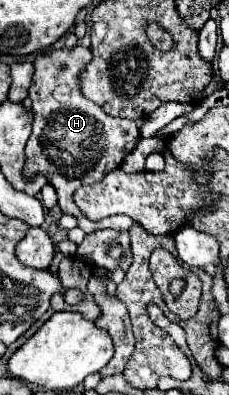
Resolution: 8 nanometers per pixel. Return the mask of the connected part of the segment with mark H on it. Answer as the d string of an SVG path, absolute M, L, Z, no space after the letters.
M76 45L72 49L54 49L50 53L38 53L34 59L34 77L32 77L32 85L30 85L30 99L32 99L32 111L34 111L34 129L32 135L26 143L26 161L32 163L34 171L44 173L48 183L56 189L58 193L58 207L62 209L62 213L70 213L78 219L78 227L84 229L86 233L92 233L96 229L130 229L134 225L134 221L128 215L112 215L106 217L104 221L90 221L78 207L74 207L74 191L82 185L92 185L104 179L106 173L118 169L124 161L124 157L136 147L138 139L140 139L140 131L136 127L136 123L132 119L116 119L106 115L96 103L84 99L84 95L80 95L80 85L78 85L78 75L80 71L90 63L92 59L92 51L88 47Z

